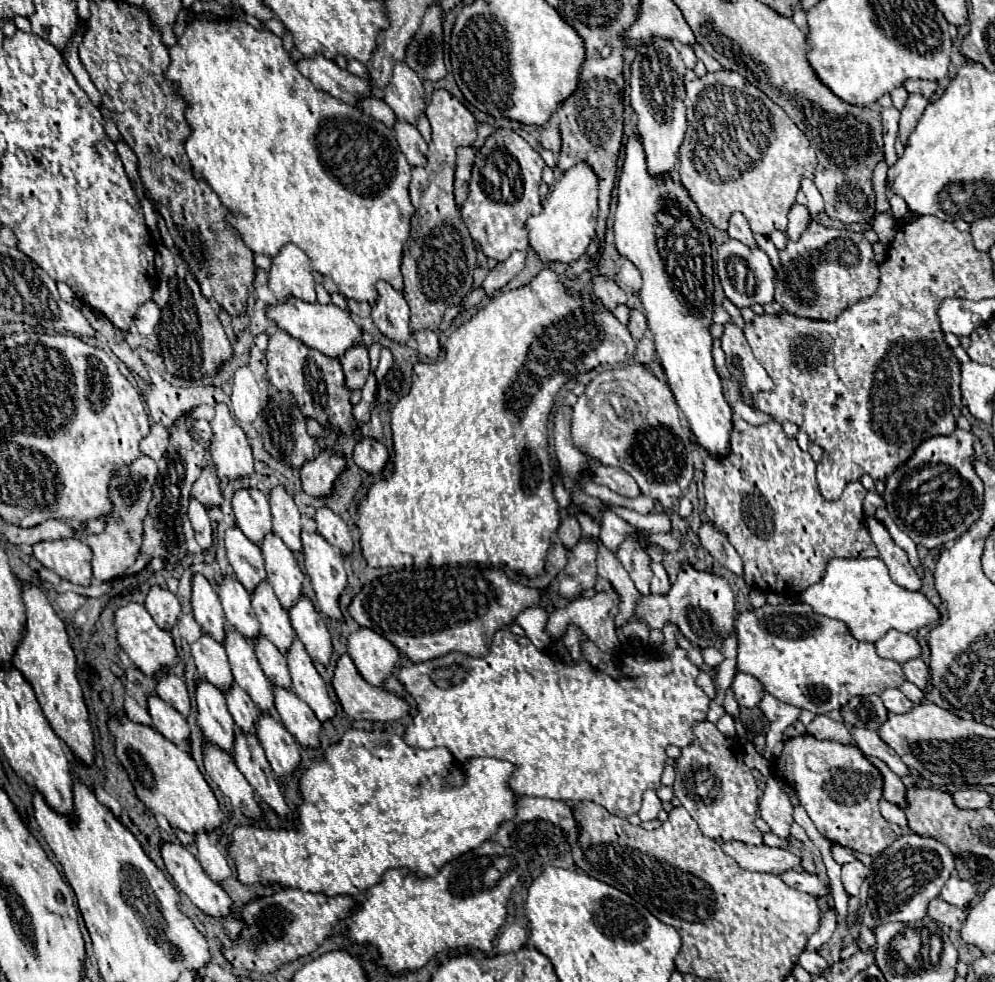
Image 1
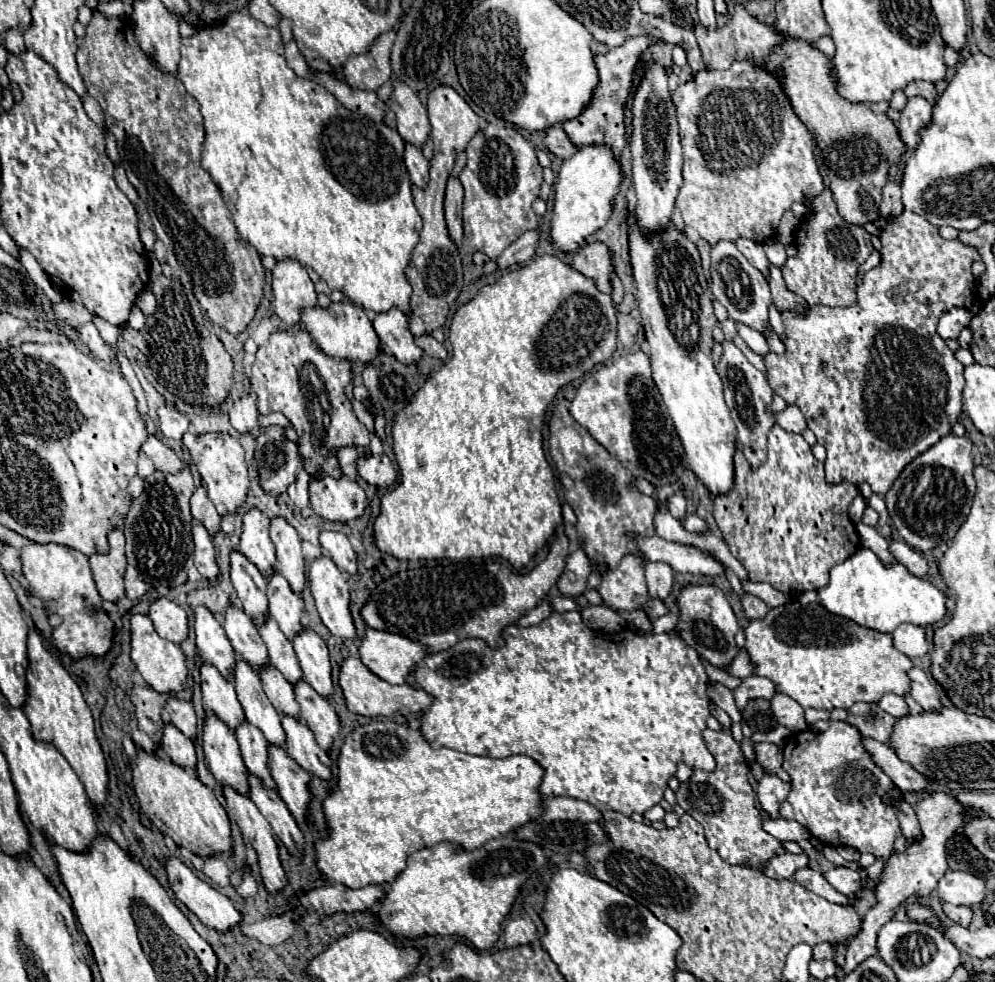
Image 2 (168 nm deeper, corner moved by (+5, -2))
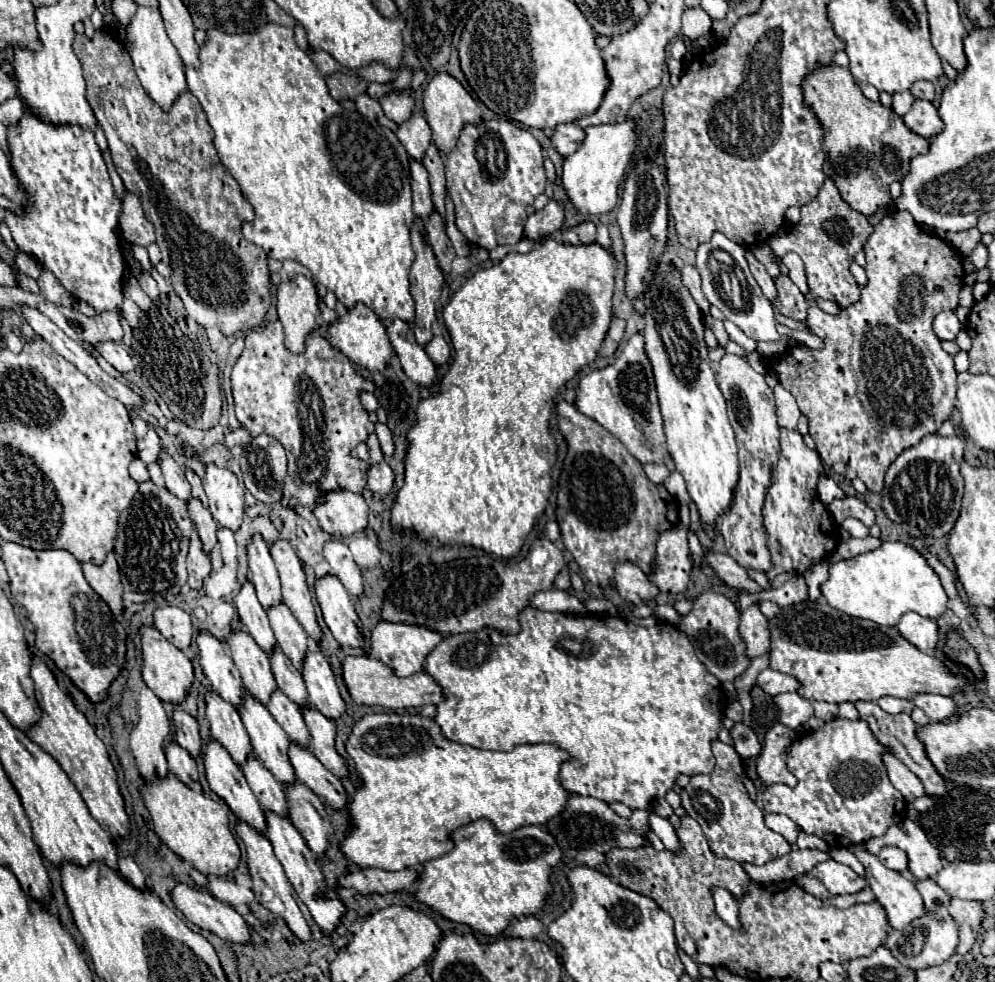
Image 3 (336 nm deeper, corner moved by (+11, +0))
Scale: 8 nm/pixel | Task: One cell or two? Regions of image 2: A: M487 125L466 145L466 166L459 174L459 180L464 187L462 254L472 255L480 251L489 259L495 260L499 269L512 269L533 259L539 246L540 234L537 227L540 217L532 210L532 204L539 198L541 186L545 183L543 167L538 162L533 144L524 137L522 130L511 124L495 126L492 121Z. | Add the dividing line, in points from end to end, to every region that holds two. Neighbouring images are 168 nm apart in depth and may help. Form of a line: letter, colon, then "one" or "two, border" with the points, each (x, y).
A: two, border (536, 229), (532, 228), (525, 231), (510, 243), (495, 261)

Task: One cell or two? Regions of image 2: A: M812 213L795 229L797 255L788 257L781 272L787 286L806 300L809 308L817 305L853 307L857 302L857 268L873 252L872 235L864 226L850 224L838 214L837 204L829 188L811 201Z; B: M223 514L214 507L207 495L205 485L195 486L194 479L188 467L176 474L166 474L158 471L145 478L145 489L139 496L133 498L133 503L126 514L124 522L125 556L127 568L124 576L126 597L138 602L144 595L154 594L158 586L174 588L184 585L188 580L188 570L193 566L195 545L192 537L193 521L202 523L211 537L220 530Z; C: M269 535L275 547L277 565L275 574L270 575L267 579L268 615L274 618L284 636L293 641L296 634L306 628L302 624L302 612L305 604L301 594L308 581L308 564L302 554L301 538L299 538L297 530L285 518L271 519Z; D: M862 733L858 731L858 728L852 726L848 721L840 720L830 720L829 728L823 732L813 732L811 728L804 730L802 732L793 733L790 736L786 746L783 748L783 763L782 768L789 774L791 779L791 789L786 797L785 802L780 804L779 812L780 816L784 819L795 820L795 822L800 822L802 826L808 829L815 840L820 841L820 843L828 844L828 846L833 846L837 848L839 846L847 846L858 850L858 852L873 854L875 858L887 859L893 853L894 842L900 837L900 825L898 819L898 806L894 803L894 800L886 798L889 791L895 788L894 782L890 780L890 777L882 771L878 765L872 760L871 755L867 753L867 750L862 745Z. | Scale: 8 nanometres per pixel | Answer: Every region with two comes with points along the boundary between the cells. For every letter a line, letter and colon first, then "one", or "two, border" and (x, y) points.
A: one
B: two, border (197, 487), (189, 499), (190, 513), (194, 519)
C: two, border (276, 569), (287, 581), (289, 587), (295, 593), (300, 594)
D: one

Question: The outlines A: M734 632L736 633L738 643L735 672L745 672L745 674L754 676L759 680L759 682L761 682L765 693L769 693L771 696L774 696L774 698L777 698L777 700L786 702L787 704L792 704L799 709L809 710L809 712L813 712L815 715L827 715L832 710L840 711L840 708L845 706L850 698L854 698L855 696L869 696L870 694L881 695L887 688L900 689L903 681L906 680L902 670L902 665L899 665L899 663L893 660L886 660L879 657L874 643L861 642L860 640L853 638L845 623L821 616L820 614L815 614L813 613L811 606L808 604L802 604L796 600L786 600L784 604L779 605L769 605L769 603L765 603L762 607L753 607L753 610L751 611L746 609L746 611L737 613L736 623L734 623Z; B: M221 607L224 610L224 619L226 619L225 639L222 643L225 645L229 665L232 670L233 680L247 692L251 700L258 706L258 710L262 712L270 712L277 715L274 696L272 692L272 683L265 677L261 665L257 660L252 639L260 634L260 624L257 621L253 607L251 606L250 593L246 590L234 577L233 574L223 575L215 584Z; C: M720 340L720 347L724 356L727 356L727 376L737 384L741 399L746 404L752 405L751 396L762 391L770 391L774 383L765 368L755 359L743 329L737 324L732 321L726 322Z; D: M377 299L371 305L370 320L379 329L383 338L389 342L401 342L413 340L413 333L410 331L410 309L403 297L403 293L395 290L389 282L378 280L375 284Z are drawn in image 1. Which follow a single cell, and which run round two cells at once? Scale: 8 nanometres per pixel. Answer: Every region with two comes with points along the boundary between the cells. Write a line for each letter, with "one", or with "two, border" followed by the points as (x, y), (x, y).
A: one
B: two, border (227, 624), (230, 624), (251, 640)
C: one
D: one

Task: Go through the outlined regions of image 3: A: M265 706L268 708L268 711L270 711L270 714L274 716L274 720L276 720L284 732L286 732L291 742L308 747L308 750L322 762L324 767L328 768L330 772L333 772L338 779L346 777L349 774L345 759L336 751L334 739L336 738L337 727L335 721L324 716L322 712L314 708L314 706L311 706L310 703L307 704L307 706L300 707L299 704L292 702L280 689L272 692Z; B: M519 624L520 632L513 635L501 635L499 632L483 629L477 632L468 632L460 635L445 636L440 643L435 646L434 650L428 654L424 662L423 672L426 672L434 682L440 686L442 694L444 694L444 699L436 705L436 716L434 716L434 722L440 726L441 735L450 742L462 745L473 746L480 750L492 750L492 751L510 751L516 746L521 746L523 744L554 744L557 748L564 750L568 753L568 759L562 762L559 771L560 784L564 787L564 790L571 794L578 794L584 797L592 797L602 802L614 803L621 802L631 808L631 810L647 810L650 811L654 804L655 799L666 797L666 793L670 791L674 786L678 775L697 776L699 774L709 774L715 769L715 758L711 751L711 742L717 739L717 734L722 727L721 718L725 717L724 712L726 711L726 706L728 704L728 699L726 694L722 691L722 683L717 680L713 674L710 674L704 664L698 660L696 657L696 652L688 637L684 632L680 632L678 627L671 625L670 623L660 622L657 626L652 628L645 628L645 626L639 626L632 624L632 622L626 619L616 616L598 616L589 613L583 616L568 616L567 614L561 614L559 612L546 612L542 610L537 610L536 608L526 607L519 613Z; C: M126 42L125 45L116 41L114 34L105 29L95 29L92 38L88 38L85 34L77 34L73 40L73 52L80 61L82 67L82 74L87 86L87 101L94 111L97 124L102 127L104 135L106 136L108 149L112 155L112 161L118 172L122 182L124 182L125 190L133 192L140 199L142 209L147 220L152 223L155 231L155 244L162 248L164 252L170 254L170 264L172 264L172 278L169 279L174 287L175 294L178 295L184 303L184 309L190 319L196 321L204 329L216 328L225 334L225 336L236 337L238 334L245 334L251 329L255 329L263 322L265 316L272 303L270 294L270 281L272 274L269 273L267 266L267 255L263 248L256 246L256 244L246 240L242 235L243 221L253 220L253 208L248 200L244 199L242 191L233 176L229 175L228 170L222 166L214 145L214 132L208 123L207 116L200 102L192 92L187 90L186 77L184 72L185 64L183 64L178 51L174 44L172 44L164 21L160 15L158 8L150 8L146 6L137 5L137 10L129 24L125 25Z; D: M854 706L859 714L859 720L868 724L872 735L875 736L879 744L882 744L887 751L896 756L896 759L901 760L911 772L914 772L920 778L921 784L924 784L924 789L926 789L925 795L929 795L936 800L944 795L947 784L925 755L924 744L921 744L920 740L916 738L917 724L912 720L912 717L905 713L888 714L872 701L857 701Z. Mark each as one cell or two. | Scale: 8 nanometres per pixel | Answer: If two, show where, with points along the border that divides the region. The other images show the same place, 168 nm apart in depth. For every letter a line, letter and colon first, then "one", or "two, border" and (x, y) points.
A: two, border (301, 707), (301, 716), (310, 736), (308, 746)
B: one
C: two, border (125, 45), (141, 86), (163, 109), (167, 111), (186, 90)
D: one

